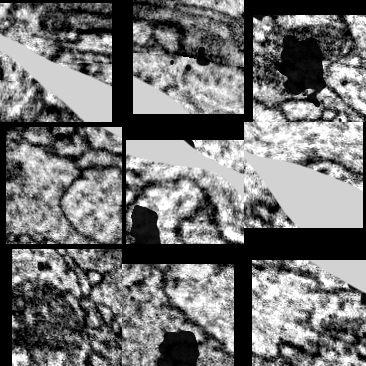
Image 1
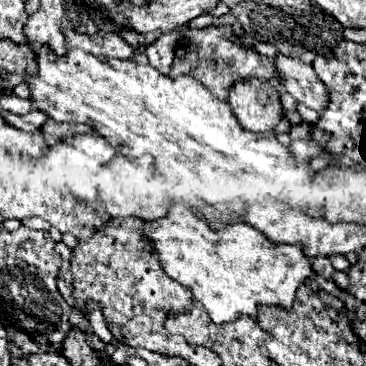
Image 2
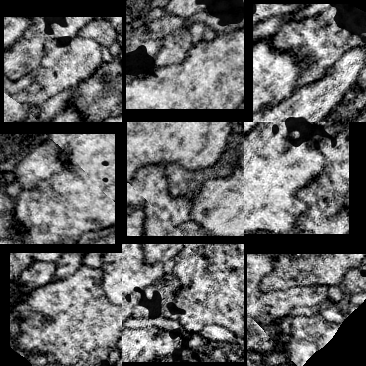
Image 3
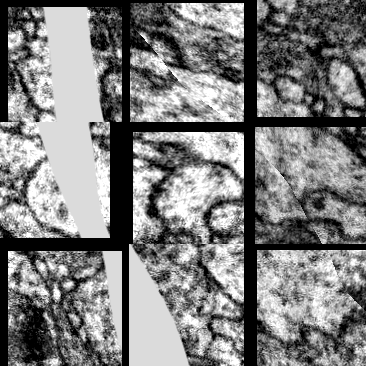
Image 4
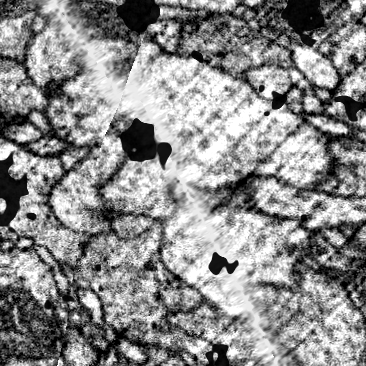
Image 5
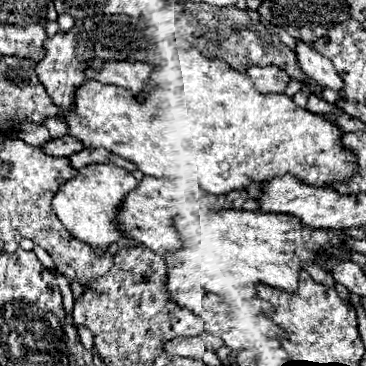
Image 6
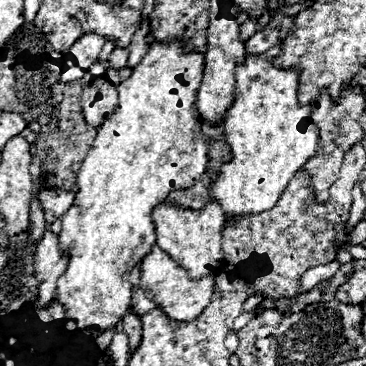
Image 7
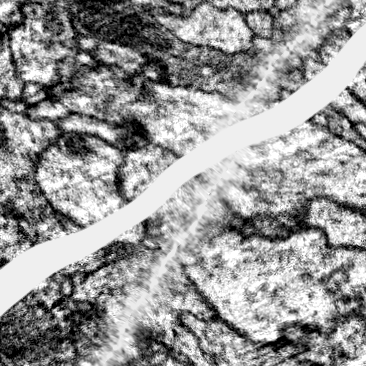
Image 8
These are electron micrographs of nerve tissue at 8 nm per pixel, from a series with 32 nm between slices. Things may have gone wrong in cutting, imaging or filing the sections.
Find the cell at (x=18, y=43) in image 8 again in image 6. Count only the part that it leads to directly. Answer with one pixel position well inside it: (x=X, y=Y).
(x=66, y=56)

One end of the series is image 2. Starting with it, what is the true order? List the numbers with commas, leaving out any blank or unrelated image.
2, 7, 5, 3, 6, 1, 4, 8

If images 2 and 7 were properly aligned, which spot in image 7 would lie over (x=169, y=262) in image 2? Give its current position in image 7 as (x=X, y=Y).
(x=264, y=203)

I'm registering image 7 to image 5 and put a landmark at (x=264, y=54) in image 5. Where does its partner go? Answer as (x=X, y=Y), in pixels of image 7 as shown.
(x=72, y=106)

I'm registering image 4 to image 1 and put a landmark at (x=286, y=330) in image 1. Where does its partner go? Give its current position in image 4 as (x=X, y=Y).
(x=308, y=312)

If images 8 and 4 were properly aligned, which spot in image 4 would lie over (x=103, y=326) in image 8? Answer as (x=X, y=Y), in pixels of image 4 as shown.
(x=88, y=344)

